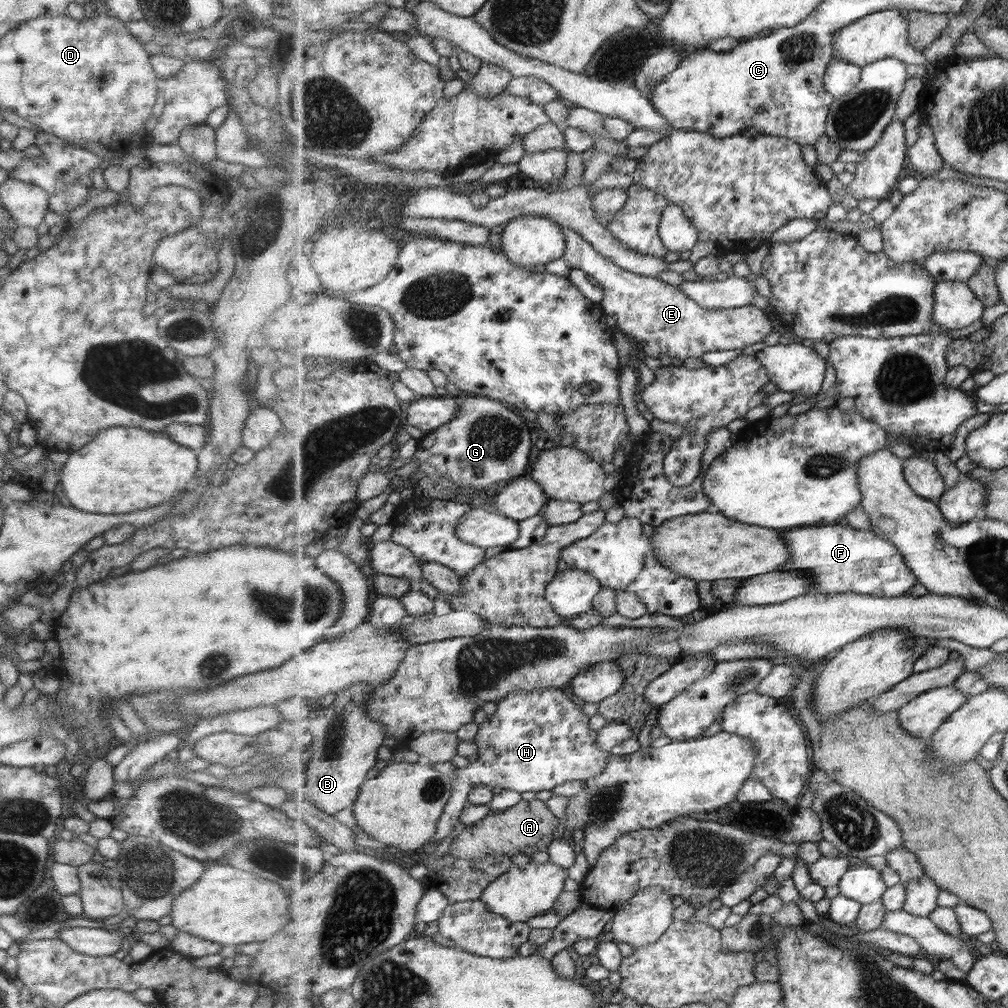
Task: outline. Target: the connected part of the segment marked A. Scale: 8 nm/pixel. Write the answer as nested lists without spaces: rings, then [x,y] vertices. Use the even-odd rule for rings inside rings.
[[[537,799],[523,800],[511,809],[494,812],[484,820],[481,820],[481,822],[465,827],[465,829],[452,840],[449,852],[457,858],[465,859],[485,858],[491,854],[505,855],[509,857],[517,856],[517,854],[526,854],[531,857],[537,852],[537,850],[546,851],[547,848],[549,848],[551,842],[557,838],[555,831],[558,830],[557,828],[559,828],[560,822],[561,818],[555,815],[551,811],[551,808],[547,807],[547,802],[541,802],[541,800]]]

